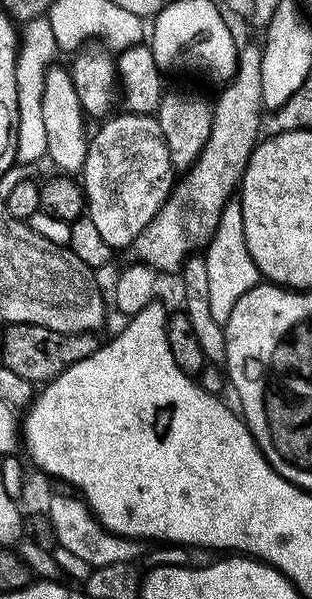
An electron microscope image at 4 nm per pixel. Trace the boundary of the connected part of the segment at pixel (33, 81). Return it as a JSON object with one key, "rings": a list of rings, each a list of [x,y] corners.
{"rings":[[[46,18],[23,21],[18,32],[18,47],[16,50],[16,89],[18,90],[18,126],[16,127],[16,164],[32,164],[35,160],[44,160],[46,146],[45,123],[42,122],[43,83],[49,67],[54,64],[55,54],[58,54],[54,30],[50,30],[50,22]]]}

